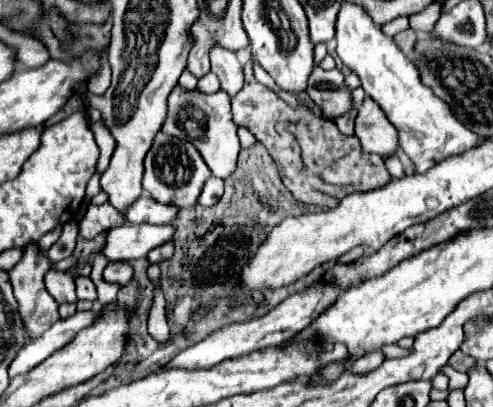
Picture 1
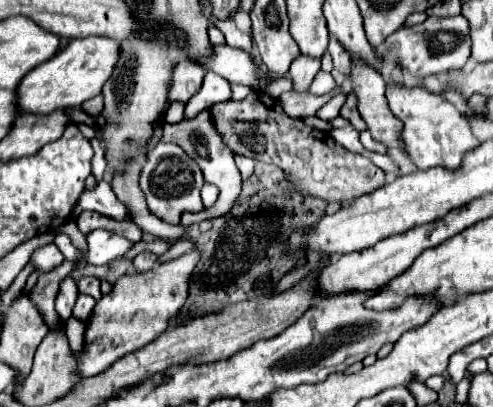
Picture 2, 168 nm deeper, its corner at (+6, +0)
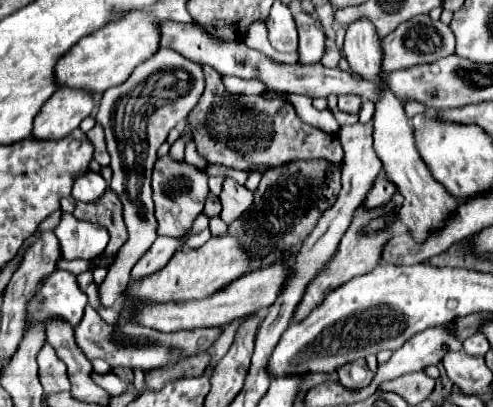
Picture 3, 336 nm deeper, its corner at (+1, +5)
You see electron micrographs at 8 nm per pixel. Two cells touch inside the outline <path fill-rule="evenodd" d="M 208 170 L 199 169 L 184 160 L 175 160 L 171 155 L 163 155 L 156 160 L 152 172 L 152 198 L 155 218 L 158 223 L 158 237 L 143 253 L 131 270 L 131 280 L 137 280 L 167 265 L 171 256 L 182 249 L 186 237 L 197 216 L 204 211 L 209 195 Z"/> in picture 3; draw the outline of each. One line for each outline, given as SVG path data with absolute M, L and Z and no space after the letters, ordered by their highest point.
M163 155L156 160L152 172L152 198L158 236L187 237L197 216L204 211L209 195L208 170L199 169L184 160L175 160L171 155Z
M158 236L151 247L143 253L131 270L131 280L137 280L155 271L160 271L167 265L171 256L182 249L186 237Z

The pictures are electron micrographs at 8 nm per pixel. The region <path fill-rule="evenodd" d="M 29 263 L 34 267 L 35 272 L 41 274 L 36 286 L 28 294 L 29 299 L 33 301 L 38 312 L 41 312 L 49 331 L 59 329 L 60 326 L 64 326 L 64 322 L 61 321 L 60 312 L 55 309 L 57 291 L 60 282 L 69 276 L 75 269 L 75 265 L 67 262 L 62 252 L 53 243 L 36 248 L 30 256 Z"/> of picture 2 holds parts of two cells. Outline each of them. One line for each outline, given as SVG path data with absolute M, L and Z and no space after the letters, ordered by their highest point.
M53 243L45 244L44 246L39 246L32 256L30 256L29 263L34 267L35 272L40 272L40 274L45 274L54 270L55 267L63 264L64 255L59 251L57 246Z
M65 259L63 264L55 267L54 270L41 274L37 279L36 286L28 294L34 307L38 309L38 312L41 312L42 319L45 319L49 331L64 326L60 312L55 309L55 300L60 282L69 276L74 269L75 265Z

